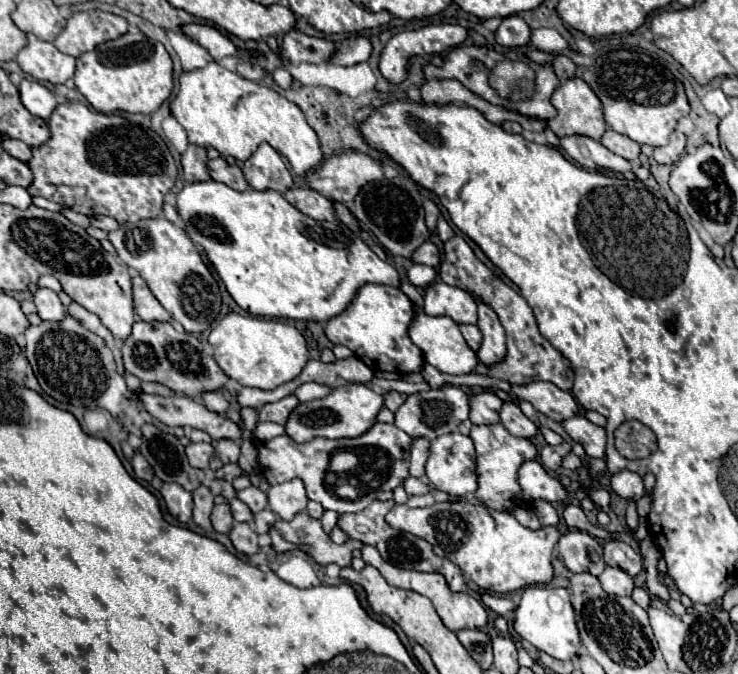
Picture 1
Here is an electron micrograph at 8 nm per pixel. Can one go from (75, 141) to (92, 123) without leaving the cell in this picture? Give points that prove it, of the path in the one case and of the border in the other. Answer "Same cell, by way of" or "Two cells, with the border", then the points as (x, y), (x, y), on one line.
Same cell, by way of (77, 129)

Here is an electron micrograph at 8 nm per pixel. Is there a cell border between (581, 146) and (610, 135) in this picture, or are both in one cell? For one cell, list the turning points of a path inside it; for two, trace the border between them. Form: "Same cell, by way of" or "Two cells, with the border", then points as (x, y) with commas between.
Two cells, with the border (600, 142), (609, 151), (625, 157), (625, 159), (634, 164)

